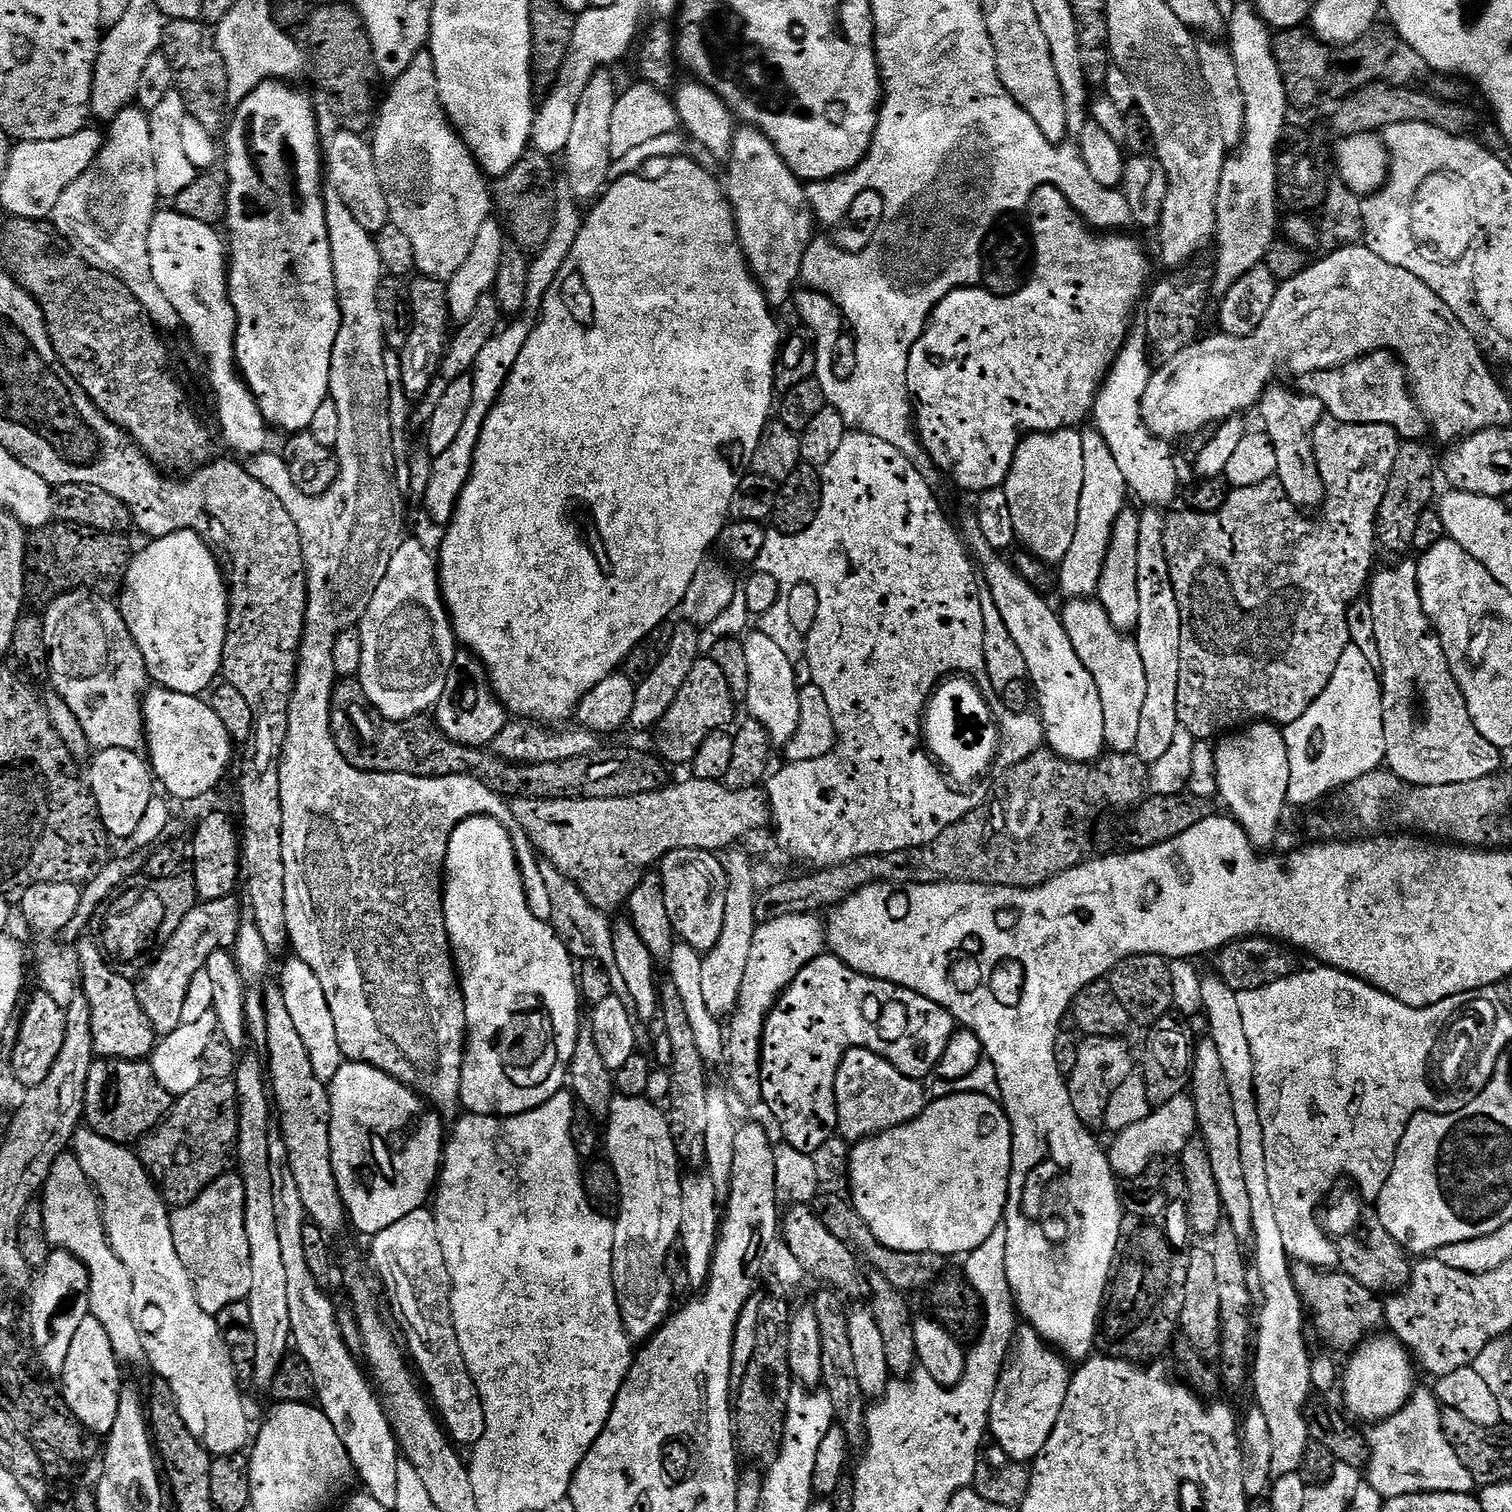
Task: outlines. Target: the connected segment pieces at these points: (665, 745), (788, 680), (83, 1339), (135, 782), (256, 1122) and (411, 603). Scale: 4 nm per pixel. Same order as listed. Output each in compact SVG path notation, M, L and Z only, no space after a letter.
M710 658L698 659L683 683L682 690L678 691L677 698L654 727L657 754L668 764L691 765L702 742L706 742L713 732L729 727L727 724L732 716L732 707L734 701L726 686L726 678L722 678L722 670L718 670Z
M759 630L753 631L749 640L743 641L746 656L746 674L750 678L746 705L755 723L765 728L771 743L783 746L794 738L794 730L798 730L798 683L796 684L796 668L786 655L778 650L770 639Z
M85 1315L78 1330L74 1330L74 1342L70 1342L70 1354L66 1354L62 1381L62 1399L69 1412L89 1433L97 1432L104 1438L112 1430L118 1412L120 1382L119 1361L111 1348L111 1342L99 1322L92 1315Z
M121 748L101 749L90 766L88 790L96 803L97 815L103 822L105 832L115 841L131 839L138 823L146 814L149 802L154 798L151 784L138 772L142 768L137 753Z
M244 1060L235 1065L234 1100L238 1105L238 1135L236 1137L236 1147L234 1149L235 1159L240 1160L238 1175L244 1181L244 1237L248 1243L248 1265L250 1266L250 1278L252 1285L245 1300L247 1310L250 1312L250 1328L254 1337L254 1362L250 1365L250 1377L256 1387L267 1391L277 1376L277 1372L287 1357L286 1350L290 1348L291 1332L290 1318L288 1313L288 1294L286 1286L286 1270L282 1262L282 1252L278 1244L278 1234L276 1230L275 1208L277 1195L272 1194L272 1174L273 1167L268 1161L268 1104L270 1108L270 1096L266 1091L266 1080L263 1071L258 1068L254 1060Z
M405 539L396 547L390 558L390 566L386 566L386 578L378 582L378 590L374 590L374 598L370 598L370 606L366 606L366 614L358 625L358 635L362 656L358 681L359 691L385 716L393 722L409 721L420 718L423 712L435 709L438 698L442 698L446 667L440 652L436 649L436 624L424 605L424 600L437 599L438 560L432 556L416 540Z

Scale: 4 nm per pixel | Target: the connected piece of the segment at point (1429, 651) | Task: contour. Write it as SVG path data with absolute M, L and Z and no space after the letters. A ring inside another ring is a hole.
M1404 560L1397 568L1388 568L1385 572L1377 571L1371 577L1370 583L1366 589L1366 603L1374 614L1374 638L1376 639L1376 656L1378 657L1378 675L1380 677L1380 686L1383 688L1382 694L1382 722L1384 723L1384 733L1386 734L1386 750L1384 759L1387 767L1393 774L1405 784L1412 784L1416 788L1426 788L1430 786L1450 786L1451 784L1465 784L1474 782L1487 776L1495 776L1501 771L1500 756L1501 749L1495 748L1490 742L1486 742L1478 734L1474 722L1470 718L1468 708L1456 687L1455 680L1452 679L1452 669L1448 667L1448 660L1444 656L1444 644L1441 637L1437 636L1430 618L1422 610L1422 598L1420 597L1420 587L1416 581L1416 564L1413 561ZM1421 704L1424 707L1424 720L1416 720L1416 707Z

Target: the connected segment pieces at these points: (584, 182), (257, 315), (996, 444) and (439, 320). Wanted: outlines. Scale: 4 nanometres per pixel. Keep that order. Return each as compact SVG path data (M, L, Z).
M601 70L594 78L590 78L590 86L586 86L586 91L582 93L582 102L578 102L578 111L574 114L570 142L566 142L566 150L562 153L564 180L569 188L567 191L580 202L595 201L609 183L610 114L614 114L618 87L616 88L615 82L608 74L607 71Z
M284 82L260 84L235 108L226 128L226 244L230 249L228 296L236 311L236 366L256 397L265 424L273 429L281 428L287 434L304 434L318 408L329 399L331 355L334 353L332 336L336 336L336 310L339 308L324 208L322 136L320 140L311 102Z
M1042 186L1032 193L1028 199L1027 216L1028 228L1032 231L1030 248L1034 253L1034 267L1022 291L1014 296L1003 297L993 296L991 292L980 286L969 286L950 293L933 310L932 317L928 319L928 325L924 327L924 332L918 338L914 350L910 350L908 394L914 409L914 428L918 433L918 439L937 469L947 479L949 476L958 487L965 488L973 494L989 492L990 489L1003 485L1004 479L1008 477L1010 466L1014 462L1014 454L1025 436L1060 432L1064 428L1076 428L1084 419L1086 421L1089 419L1097 391L1107 378L1120 348L1123 347L1130 333L1128 323L1131 322L1136 307L1139 304L1141 307L1149 291L1150 281L1153 279L1152 264L1148 261L1148 256L1138 241L1122 238L1126 236L1097 235L1095 231L1090 230L1088 224L1071 208L1069 201L1054 186Z
M416 278L408 296L406 303L410 309L410 327L404 347L399 349L398 361L406 400L419 402L424 399L428 387L438 378L440 364L444 361L444 353L450 339L450 317L446 288L441 281Z

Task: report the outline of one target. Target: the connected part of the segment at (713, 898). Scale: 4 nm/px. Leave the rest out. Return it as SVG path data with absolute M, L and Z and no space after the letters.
M671 852L658 865L658 883L664 893L665 910L671 929L683 943L689 944L695 952L701 954L708 953L718 942L725 913L725 876L721 865L712 860L715 859L706 852Z

